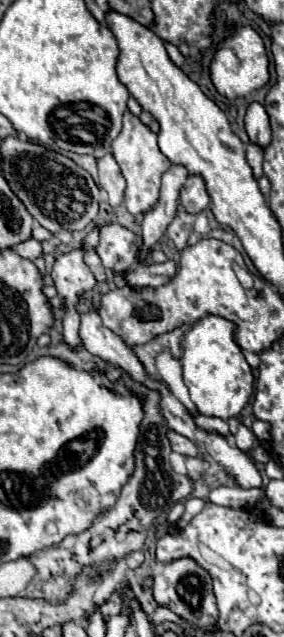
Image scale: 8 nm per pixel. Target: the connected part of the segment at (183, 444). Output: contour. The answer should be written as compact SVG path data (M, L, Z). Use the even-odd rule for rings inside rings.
M169 432L167 436L169 436L169 440L171 440L173 452L183 454L183 456L195 456L195 458L199 458L199 448L197 448L197 444L193 444L189 438L185 438L185 436L177 434L177 432Z

